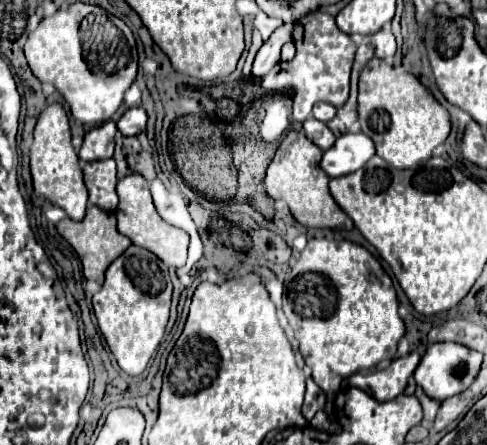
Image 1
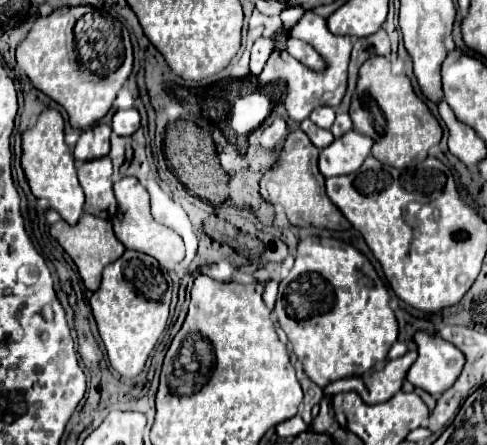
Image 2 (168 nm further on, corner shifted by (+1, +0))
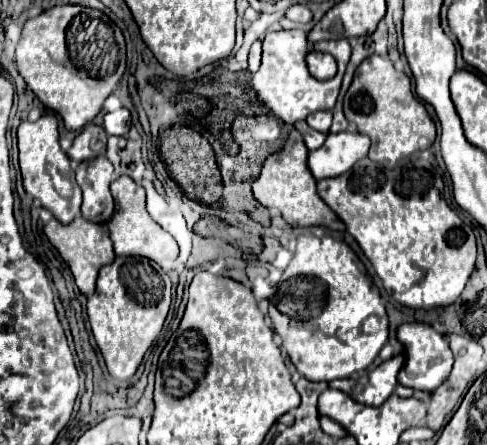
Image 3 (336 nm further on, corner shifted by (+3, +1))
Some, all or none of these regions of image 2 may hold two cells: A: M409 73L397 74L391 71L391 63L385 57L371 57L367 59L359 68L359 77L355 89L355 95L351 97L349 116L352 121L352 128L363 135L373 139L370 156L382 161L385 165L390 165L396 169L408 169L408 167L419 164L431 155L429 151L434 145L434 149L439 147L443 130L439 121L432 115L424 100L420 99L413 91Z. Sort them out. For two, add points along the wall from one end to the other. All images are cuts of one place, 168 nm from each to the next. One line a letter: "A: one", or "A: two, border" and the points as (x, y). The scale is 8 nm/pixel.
A: one

